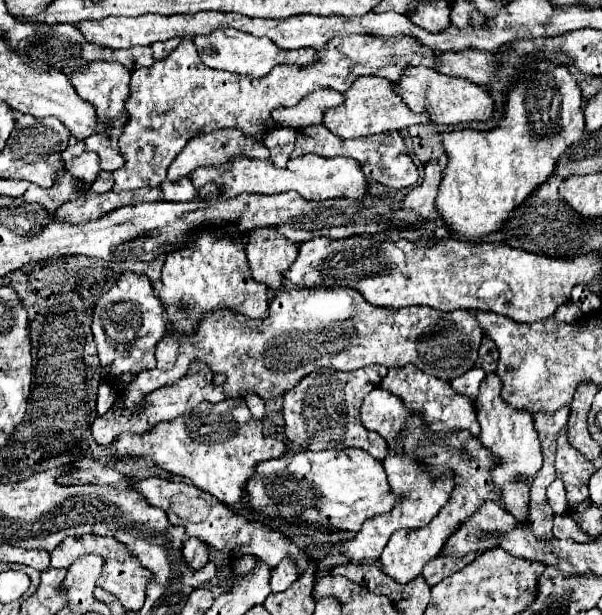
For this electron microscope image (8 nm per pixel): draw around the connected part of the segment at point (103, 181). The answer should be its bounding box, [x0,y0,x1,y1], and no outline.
[90,170,114,194]

